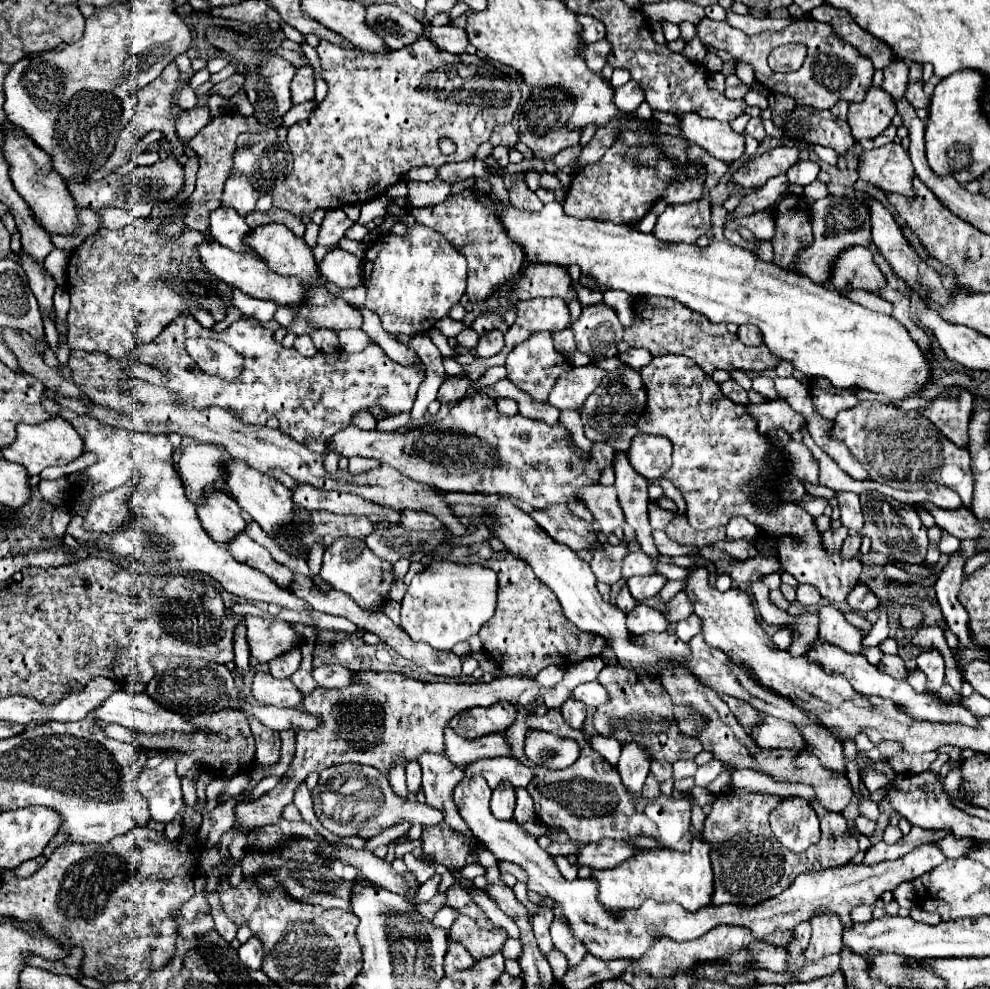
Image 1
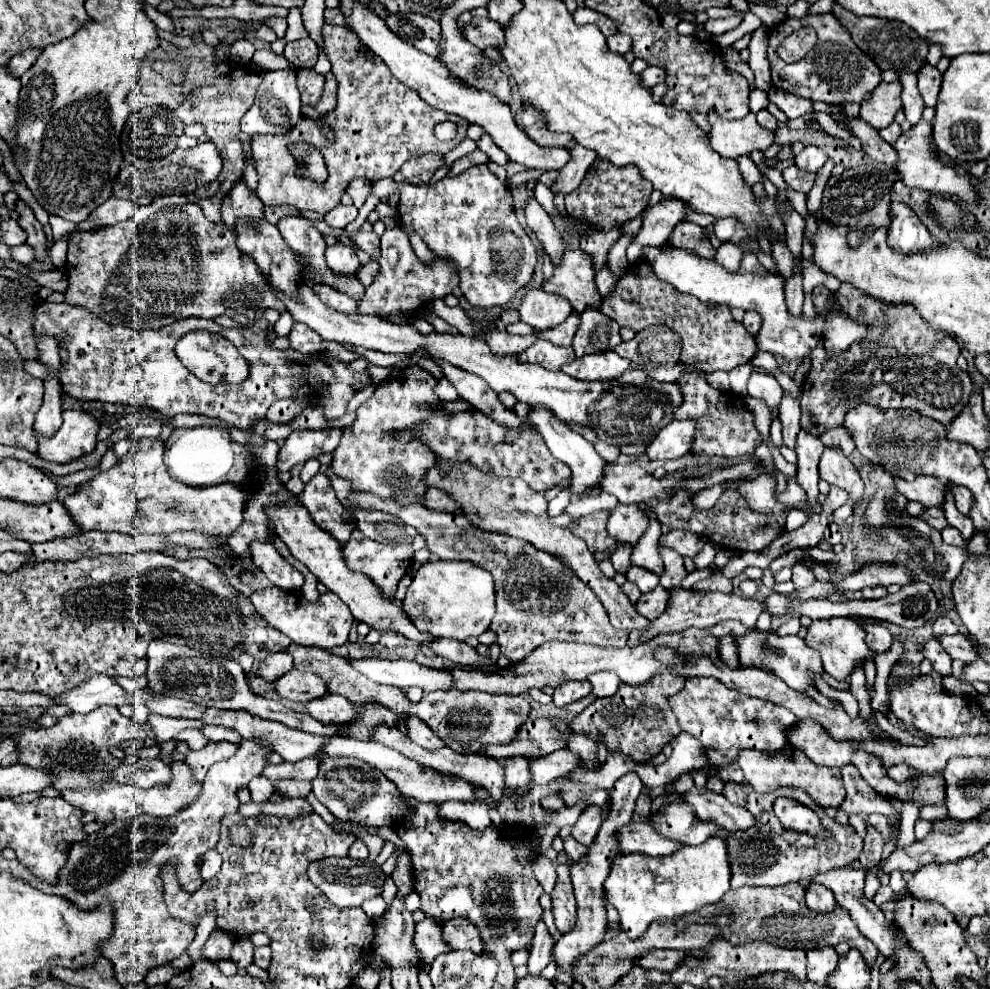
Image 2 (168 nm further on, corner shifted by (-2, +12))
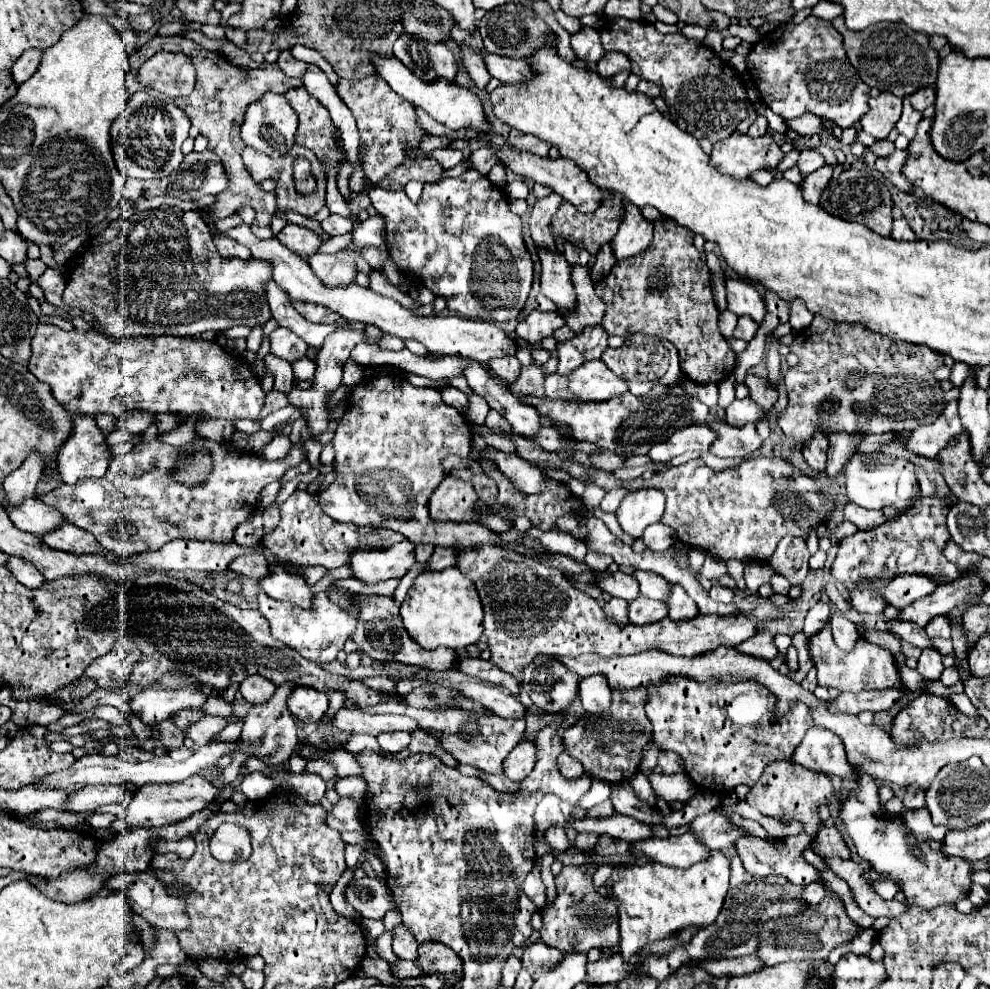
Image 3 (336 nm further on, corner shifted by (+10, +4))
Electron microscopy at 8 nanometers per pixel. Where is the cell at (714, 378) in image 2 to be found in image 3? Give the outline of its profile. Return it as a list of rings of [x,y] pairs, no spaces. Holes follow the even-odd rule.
[[[684,380],[684,384],[680,384],[688,394],[694,394],[698,400],[702,400],[708,408],[714,408],[718,404],[718,386],[716,384],[696,384],[692,380]]]

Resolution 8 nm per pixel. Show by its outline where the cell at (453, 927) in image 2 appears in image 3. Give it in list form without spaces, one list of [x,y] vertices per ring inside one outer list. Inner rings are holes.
[[[420,944],[416,966],[422,972],[456,972],[462,970],[460,956],[444,944]]]

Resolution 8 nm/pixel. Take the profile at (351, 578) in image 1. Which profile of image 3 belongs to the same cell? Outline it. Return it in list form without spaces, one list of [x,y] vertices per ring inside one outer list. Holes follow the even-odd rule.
[[[402,540],[384,550],[356,550],[350,566],[356,578],[366,584],[378,584],[390,578],[400,580],[414,564],[414,544]]]

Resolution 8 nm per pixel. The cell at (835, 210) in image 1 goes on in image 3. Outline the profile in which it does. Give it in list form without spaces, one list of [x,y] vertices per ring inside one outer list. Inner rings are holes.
[[[844,170],[838,178],[832,180],[832,184],[828,184],[828,188],[822,194],[820,206],[832,214],[838,216],[842,220],[852,220],[852,222],[860,222],[864,226],[868,226],[870,230],[878,232],[880,236],[890,236],[892,230],[892,198],[890,198],[890,190],[886,184],[886,178],[880,176],[880,172],[874,170],[872,172],[864,172],[864,170]]]

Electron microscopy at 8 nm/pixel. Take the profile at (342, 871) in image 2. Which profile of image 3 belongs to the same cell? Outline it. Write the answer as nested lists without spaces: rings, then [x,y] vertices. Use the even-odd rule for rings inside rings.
[[[352,880],[352,886],[346,888],[346,898],[362,918],[382,920],[386,912],[394,910],[392,892],[388,892],[388,884],[384,880]]]

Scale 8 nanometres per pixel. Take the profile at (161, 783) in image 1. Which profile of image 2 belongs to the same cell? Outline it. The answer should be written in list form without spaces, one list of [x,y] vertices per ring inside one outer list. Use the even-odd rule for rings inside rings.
[[[160,758],[138,760],[136,764],[122,764],[116,768],[112,778],[120,784],[134,784],[140,788],[168,786],[172,780],[172,770]]]

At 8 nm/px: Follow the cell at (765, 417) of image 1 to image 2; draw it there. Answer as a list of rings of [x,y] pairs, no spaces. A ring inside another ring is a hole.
[[[804,428],[798,432],[798,440],[796,440],[796,454],[798,454],[798,474],[796,480],[798,484],[806,490],[808,494],[808,502],[814,504],[818,498],[818,460],[824,452],[824,446],[820,440],[816,440],[816,436],[812,436],[810,432],[806,432]]]

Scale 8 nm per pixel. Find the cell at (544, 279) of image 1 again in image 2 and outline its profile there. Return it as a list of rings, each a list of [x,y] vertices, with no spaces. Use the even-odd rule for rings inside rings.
[[[566,250],[552,278],[542,282],[542,290],[568,298],[576,312],[582,312],[586,306],[598,308],[602,302],[594,284],[592,260],[582,250]]]

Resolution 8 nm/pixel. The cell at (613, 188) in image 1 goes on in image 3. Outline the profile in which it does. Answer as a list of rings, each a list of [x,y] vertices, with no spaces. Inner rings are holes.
[[[620,194],[604,198],[604,204],[592,214],[582,214],[564,200],[558,212],[552,216],[550,226],[560,236],[560,240],[596,254],[616,236],[622,214],[624,208]]]

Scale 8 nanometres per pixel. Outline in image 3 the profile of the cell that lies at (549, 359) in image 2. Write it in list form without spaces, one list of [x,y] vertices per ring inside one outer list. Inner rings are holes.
[[[532,364],[530,368],[522,368],[520,372],[520,378],[510,384],[510,392],[514,394],[514,398],[520,402],[520,404],[526,404],[526,398],[528,396],[534,396],[534,398],[544,398],[544,372],[540,366]]]

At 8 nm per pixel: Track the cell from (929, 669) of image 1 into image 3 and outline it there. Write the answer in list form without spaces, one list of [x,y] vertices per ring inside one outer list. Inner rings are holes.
[[[926,648],[922,650],[920,658],[918,658],[918,668],[916,668],[924,678],[928,680],[938,680],[944,672],[944,666],[942,666],[942,654],[938,650],[932,650],[932,648]]]

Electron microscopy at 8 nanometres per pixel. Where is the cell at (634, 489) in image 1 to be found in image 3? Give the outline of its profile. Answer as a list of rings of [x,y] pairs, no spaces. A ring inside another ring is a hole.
[[[672,586],[672,600],[668,600],[668,608],[670,608],[668,618],[674,622],[692,620],[700,614],[694,600],[682,588],[676,588],[676,586]]]

